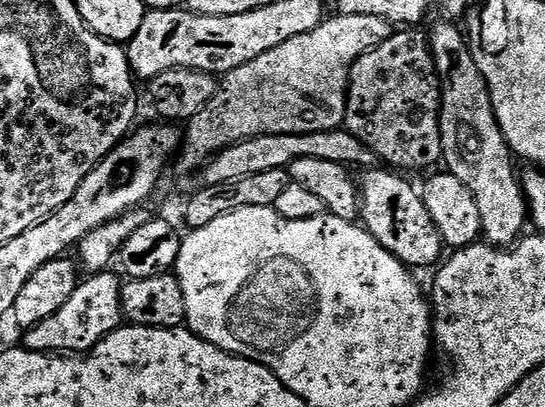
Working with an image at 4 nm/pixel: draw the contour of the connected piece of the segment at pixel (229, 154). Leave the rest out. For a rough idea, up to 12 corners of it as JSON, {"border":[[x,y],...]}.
{"border":[[345,129],[273,133],[220,151],[202,168],[212,187],[318,157],[375,169],[377,153]]}

